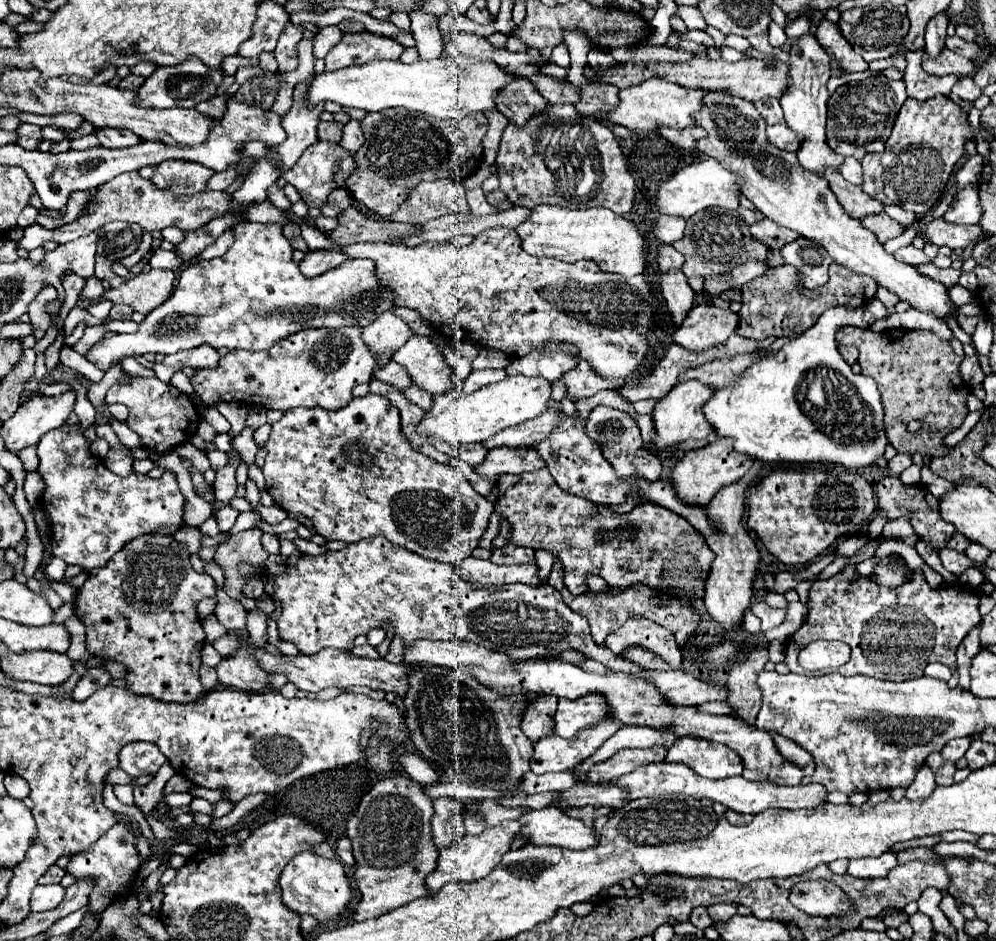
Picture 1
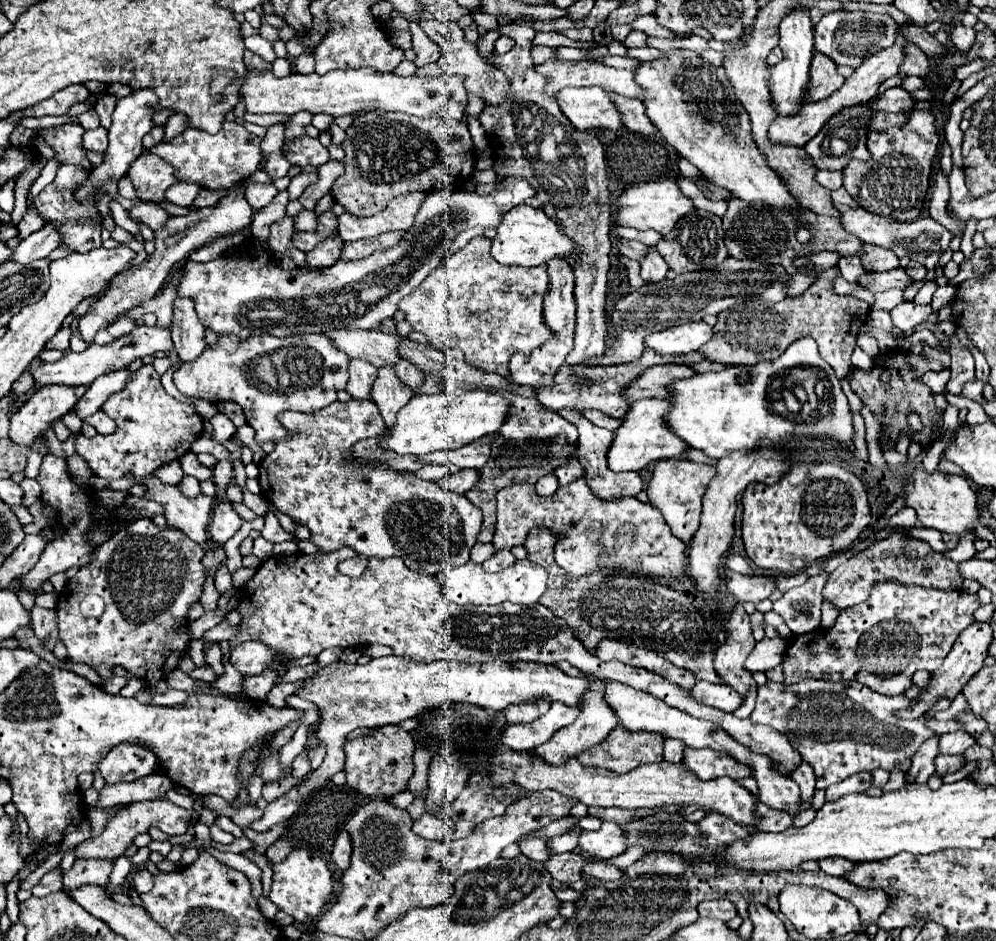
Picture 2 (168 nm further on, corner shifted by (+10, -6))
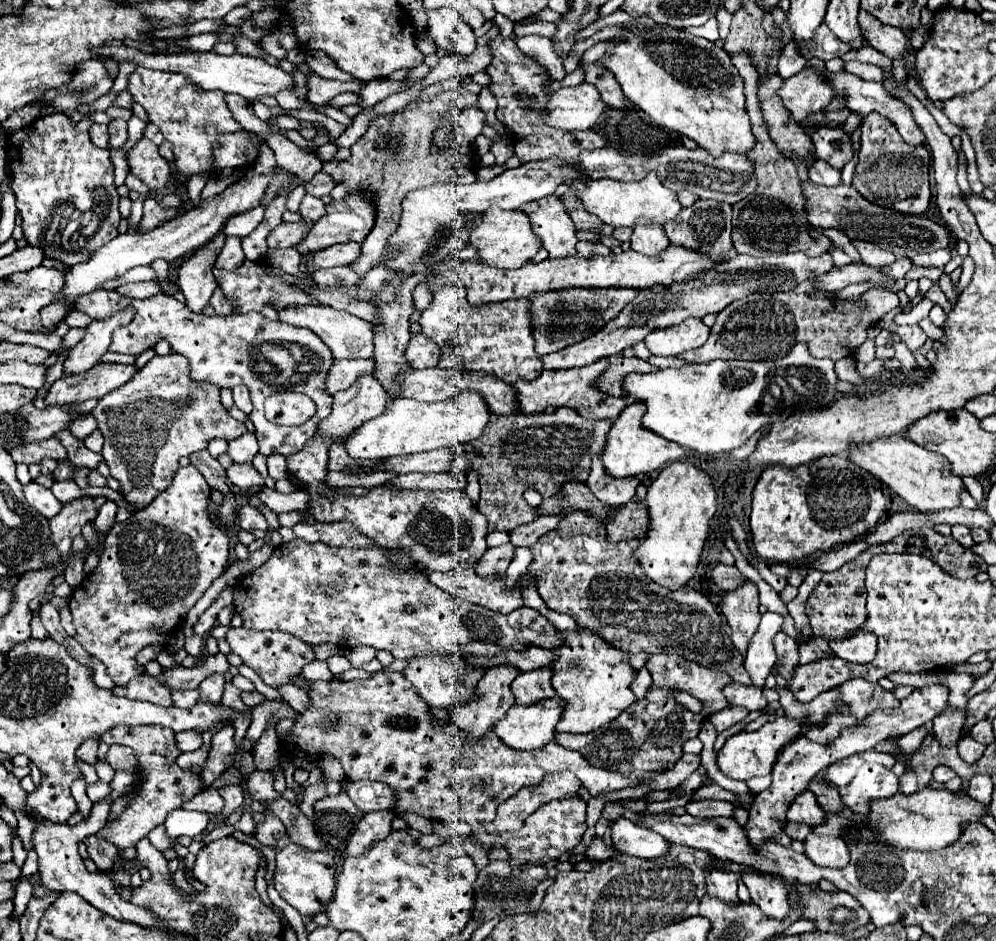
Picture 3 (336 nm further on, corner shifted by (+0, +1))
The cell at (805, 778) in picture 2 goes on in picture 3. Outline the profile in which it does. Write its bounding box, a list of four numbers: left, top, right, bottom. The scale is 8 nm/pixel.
[808,776,844,812]

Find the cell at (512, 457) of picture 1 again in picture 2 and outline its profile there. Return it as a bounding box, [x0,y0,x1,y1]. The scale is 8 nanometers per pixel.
[438,469,478,495]

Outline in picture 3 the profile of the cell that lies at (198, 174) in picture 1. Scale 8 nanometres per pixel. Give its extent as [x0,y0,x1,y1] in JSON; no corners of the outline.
[130,138,172,190]

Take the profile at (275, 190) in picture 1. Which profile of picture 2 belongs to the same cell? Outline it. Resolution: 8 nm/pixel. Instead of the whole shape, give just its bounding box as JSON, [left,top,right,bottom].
[246,181,278,211]

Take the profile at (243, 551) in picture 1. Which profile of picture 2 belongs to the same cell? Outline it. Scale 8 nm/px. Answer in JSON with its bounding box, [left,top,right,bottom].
[214,563,232,593]

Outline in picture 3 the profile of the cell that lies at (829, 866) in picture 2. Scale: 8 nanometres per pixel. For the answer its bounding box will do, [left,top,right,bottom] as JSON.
[804,834,850,868]

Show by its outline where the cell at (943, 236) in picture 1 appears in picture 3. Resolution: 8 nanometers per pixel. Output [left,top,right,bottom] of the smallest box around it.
[802,182,954,258]

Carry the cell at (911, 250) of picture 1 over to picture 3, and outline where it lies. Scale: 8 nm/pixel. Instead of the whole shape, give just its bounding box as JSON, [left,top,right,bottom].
[854,242,896,266]

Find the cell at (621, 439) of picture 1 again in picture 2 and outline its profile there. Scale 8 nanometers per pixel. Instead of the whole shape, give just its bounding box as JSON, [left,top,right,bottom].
[560,410,642,501]

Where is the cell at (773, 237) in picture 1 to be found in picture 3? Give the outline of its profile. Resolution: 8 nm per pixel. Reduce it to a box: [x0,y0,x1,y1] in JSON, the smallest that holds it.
[732,54,834,256]

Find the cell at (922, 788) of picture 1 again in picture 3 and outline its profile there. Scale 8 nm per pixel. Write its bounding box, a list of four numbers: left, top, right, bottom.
[934,706,966,746]

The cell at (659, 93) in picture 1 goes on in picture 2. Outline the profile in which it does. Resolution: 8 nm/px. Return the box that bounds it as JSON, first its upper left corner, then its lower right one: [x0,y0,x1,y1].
[556,87,622,129]

